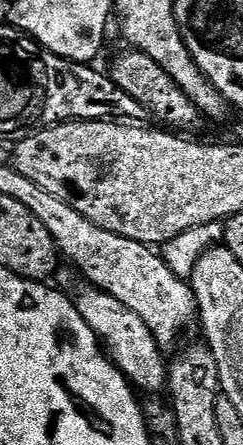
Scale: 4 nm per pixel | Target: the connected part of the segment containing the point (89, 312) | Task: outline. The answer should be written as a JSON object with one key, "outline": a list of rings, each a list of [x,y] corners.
{"outline":[[[85,286],[78,296],[75,296],[75,303],[83,322],[91,326],[91,330],[97,335],[98,341],[107,349],[110,360],[116,364],[125,379],[129,381],[134,389],[145,394],[157,394],[167,384],[167,356],[158,346],[157,340],[147,330],[143,318],[135,314],[135,310],[127,310],[119,298],[111,298],[102,288]]]}

